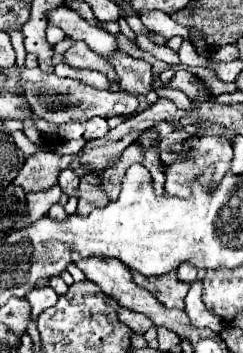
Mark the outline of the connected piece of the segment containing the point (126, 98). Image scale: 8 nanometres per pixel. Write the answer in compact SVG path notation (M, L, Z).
M20 68L22 86L32 112L48 122L84 122L92 116L130 116L138 108L138 98L128 92L102 92L80 80L60 78L56 74L44 74L40 68Z

